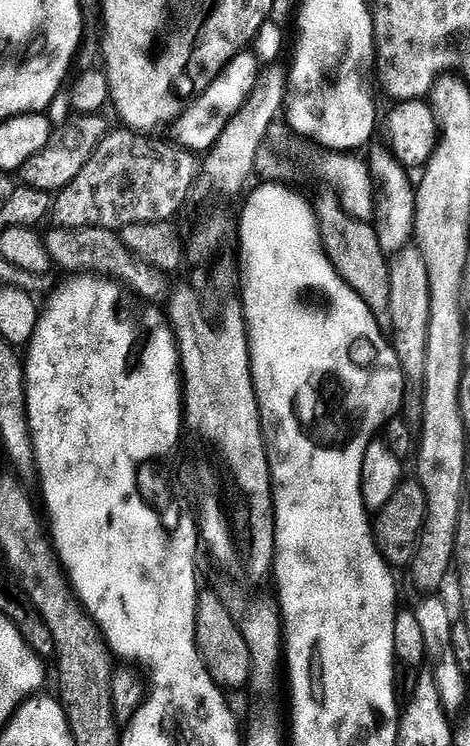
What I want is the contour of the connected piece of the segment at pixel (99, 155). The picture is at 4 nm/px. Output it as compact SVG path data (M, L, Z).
M119 127L97 141L91 156L81 165L78 177L57 193L48 215L53 227L118 230L139 222L169 221L181 208L182 202L176 198L176 192L187 192L193 162L184 161L185 153L174 146L164 147L162 158L152 154L138 155L135 131Z

